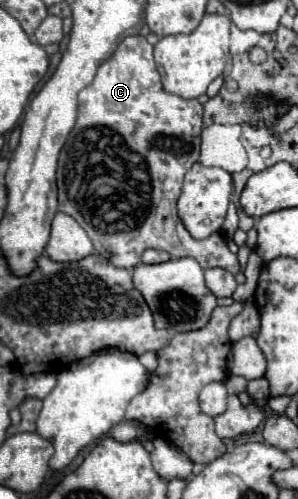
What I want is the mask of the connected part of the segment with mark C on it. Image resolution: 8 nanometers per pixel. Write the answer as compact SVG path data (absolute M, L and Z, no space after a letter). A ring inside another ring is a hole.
M132 35L132 37L126 37L116 53L104 61L98 71L96 71L96 77L94 81L80 91L78 95L78 121L74 125L74 129L70 131L62 151L60 151L60 159L58 159L58 209L62 213L68 213L70 217L74 217L80 227L88 233L90 241L94 243L94 249L96 253L108 257L108 261L114 265L114 267L124 267L124 269L130 269L134 265L140 263L140 257L146 249L160 249L160 251L168 251L174 259L180 259L180 257L192 257L200 263L202 269L210 269L210 267L222 267L222 269L228 269L230 273L238 273L240 271L240 265L238 265L238 257L228 249L222 233L212 233L210 237L206 239L194 239L184 223L180 221L178 213L176 213L176 201L180 197L180 189L182 189L182 181L184 181L184 175L186 171L198 161L198 155L200 155L200 131L202 131L202 105L196 101L196 99L182 99L178 95L170 95L162 89L162 83L160 83L160 73L156 69L156 63L154 63L154 57L152 57L152 45L142 37L142 35Z

